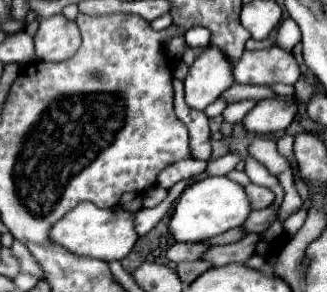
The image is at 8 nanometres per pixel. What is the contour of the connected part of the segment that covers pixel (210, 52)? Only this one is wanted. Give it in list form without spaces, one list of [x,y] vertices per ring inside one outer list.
[[[214,44],[206,46],[204,52],[194,60],[184,80],[186,104],[194,110],[204,110],[208,104],[234,84],[232,60]]]

